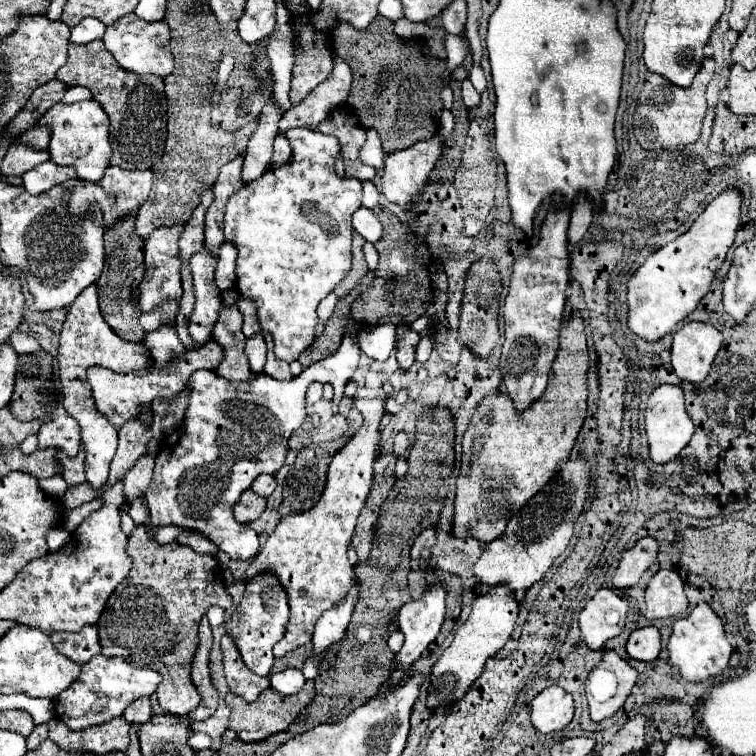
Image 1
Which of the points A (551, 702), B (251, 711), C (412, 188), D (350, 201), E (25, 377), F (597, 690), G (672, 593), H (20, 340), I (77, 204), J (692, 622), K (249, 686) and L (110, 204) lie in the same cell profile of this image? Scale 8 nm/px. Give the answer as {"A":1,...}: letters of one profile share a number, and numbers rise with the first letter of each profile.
{"A":1,"B":2,"C":3,"D":4,"E":5,"F":6,"G":7,"H":8,"I":9,"J":10,"K":11,"L":9}

